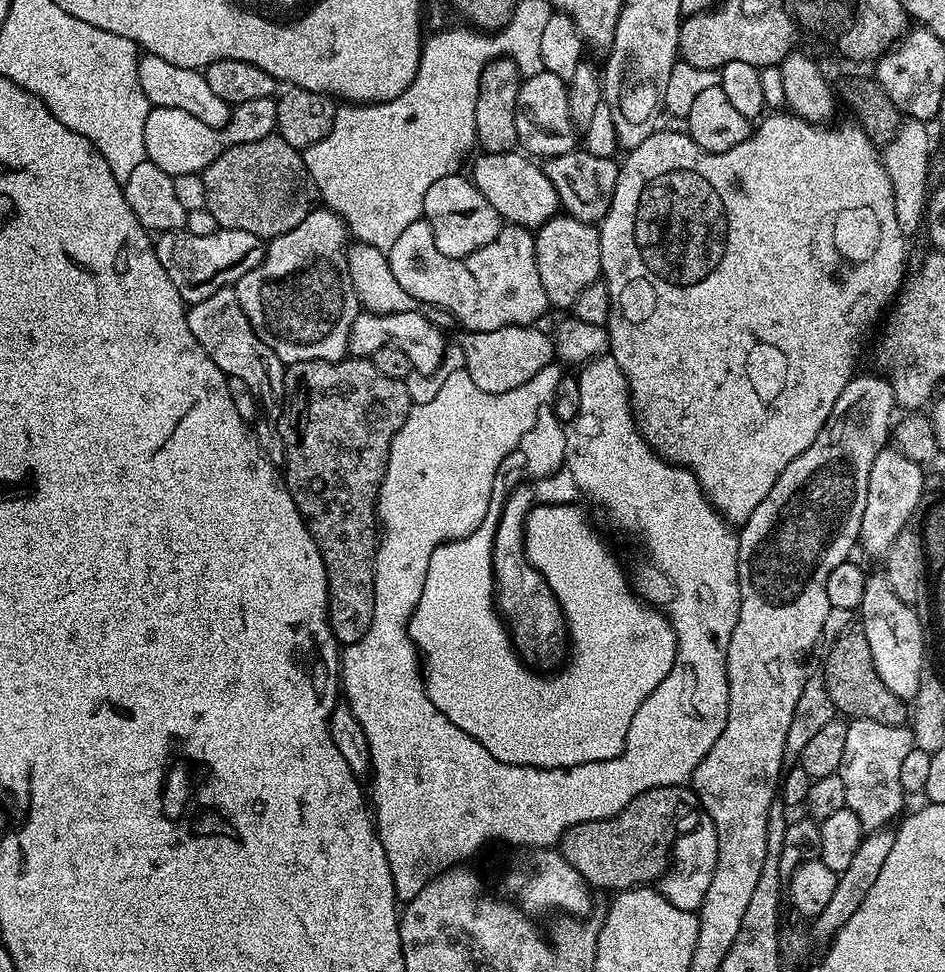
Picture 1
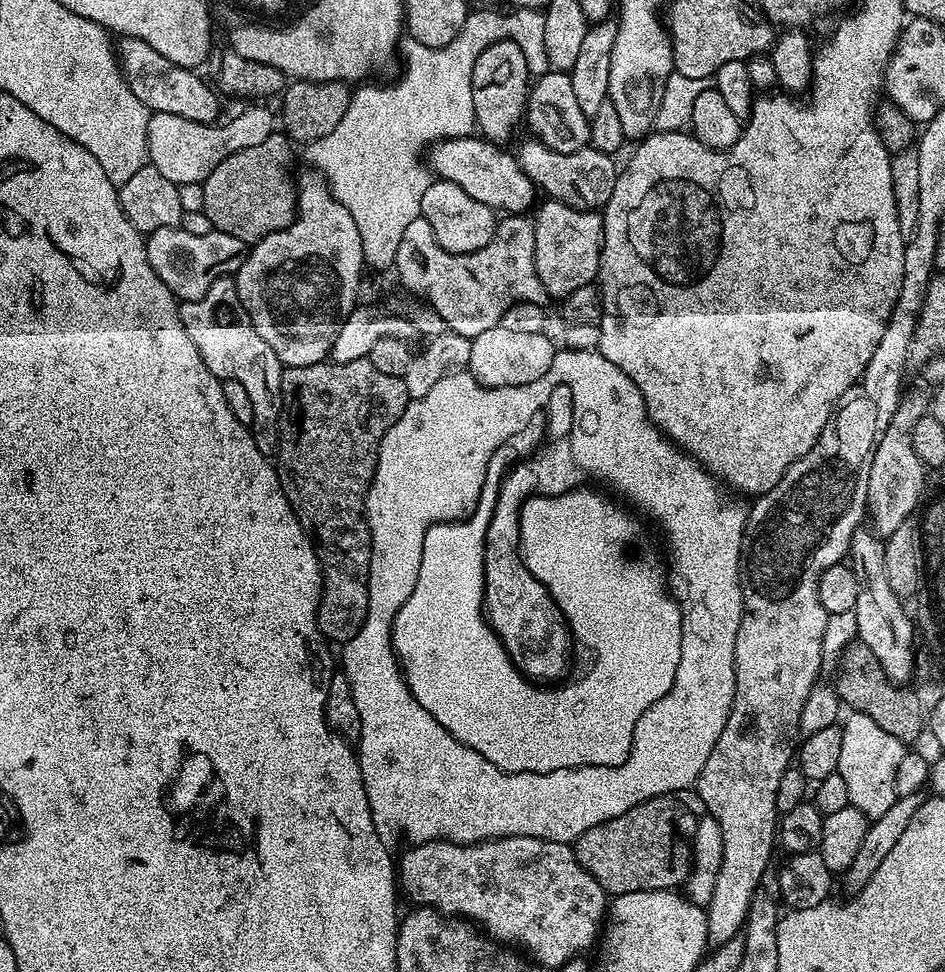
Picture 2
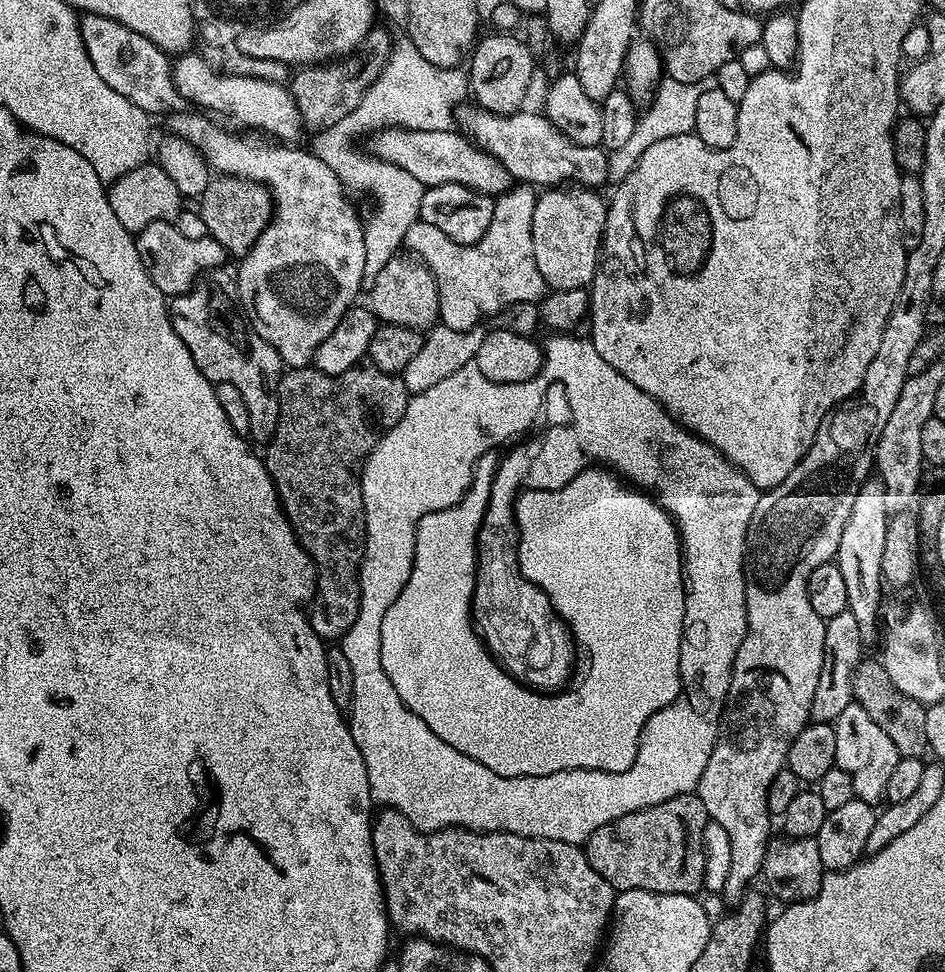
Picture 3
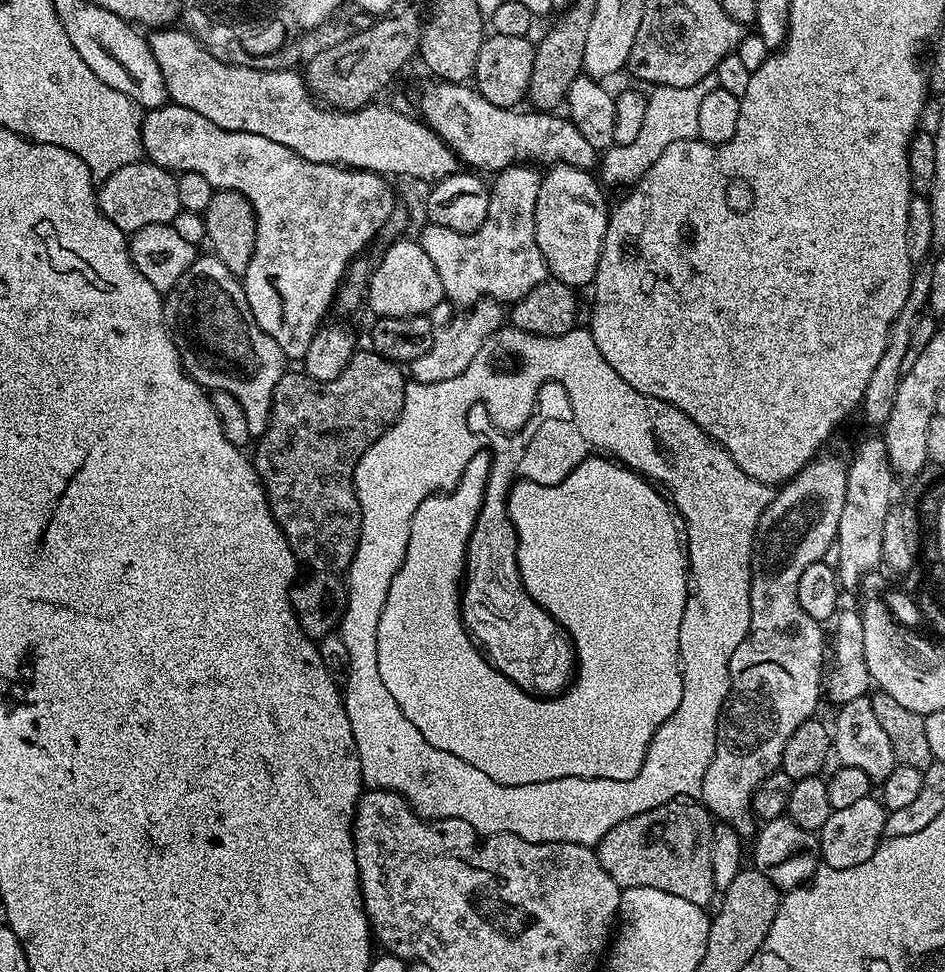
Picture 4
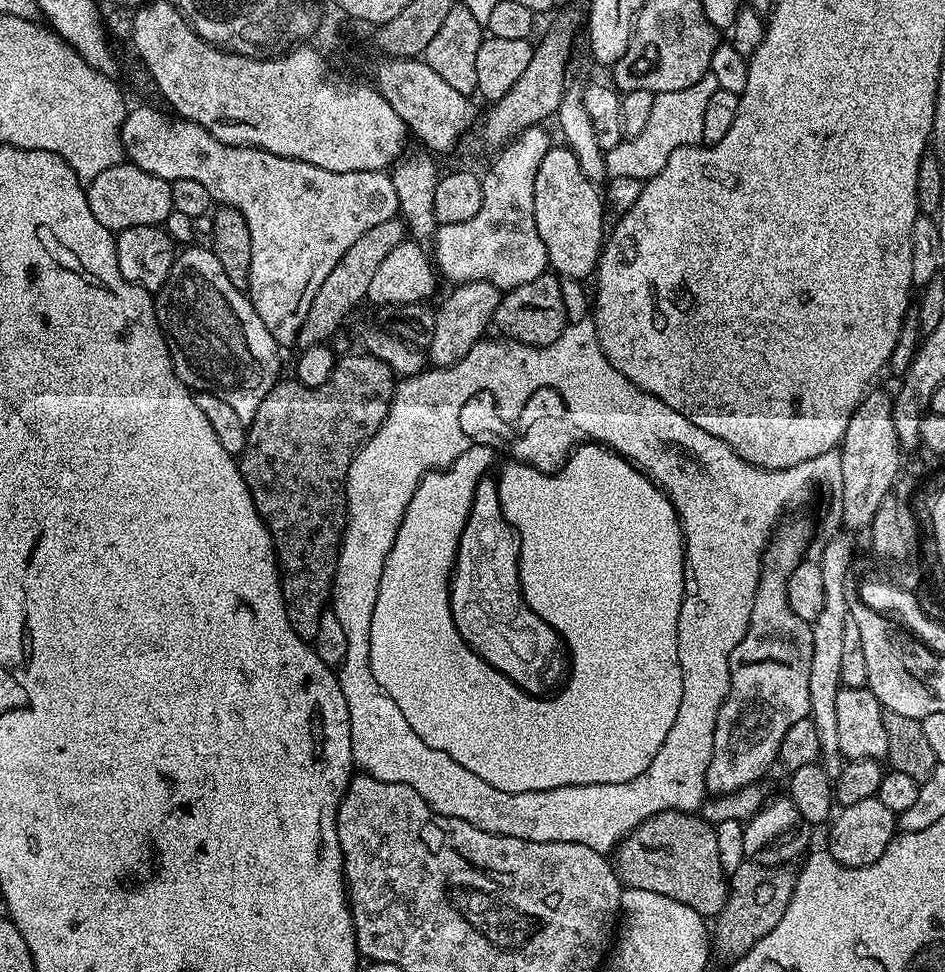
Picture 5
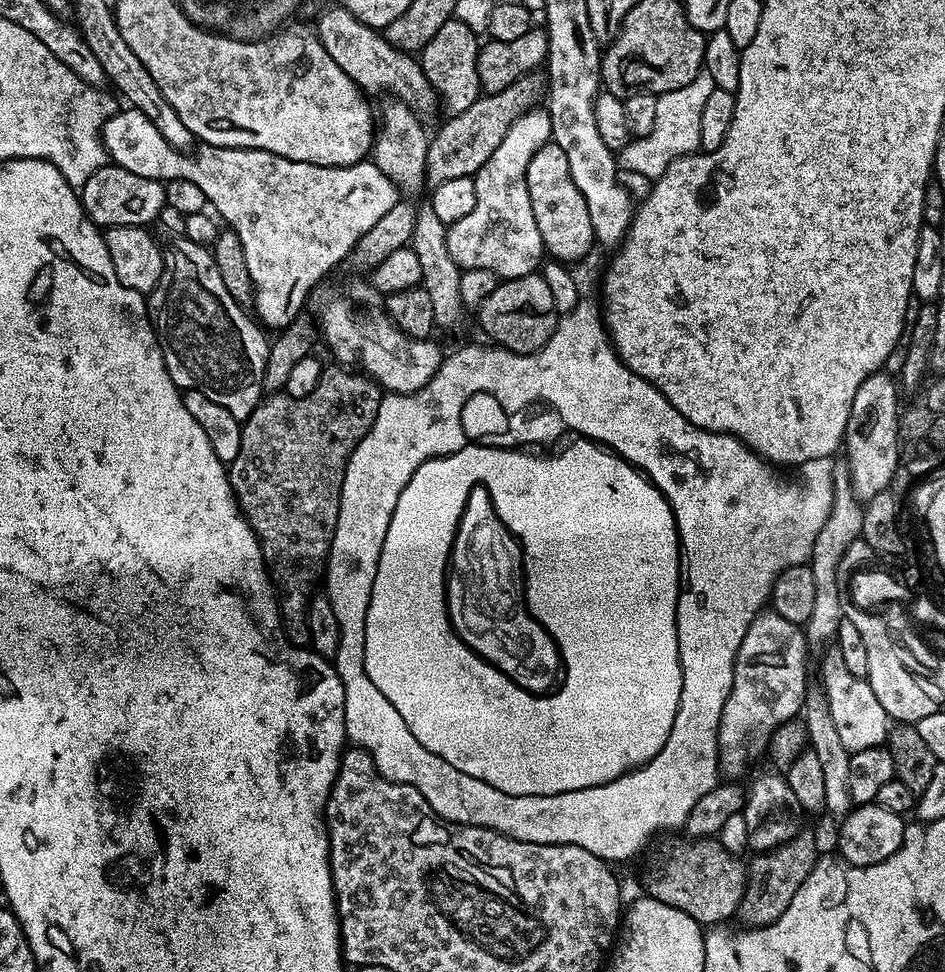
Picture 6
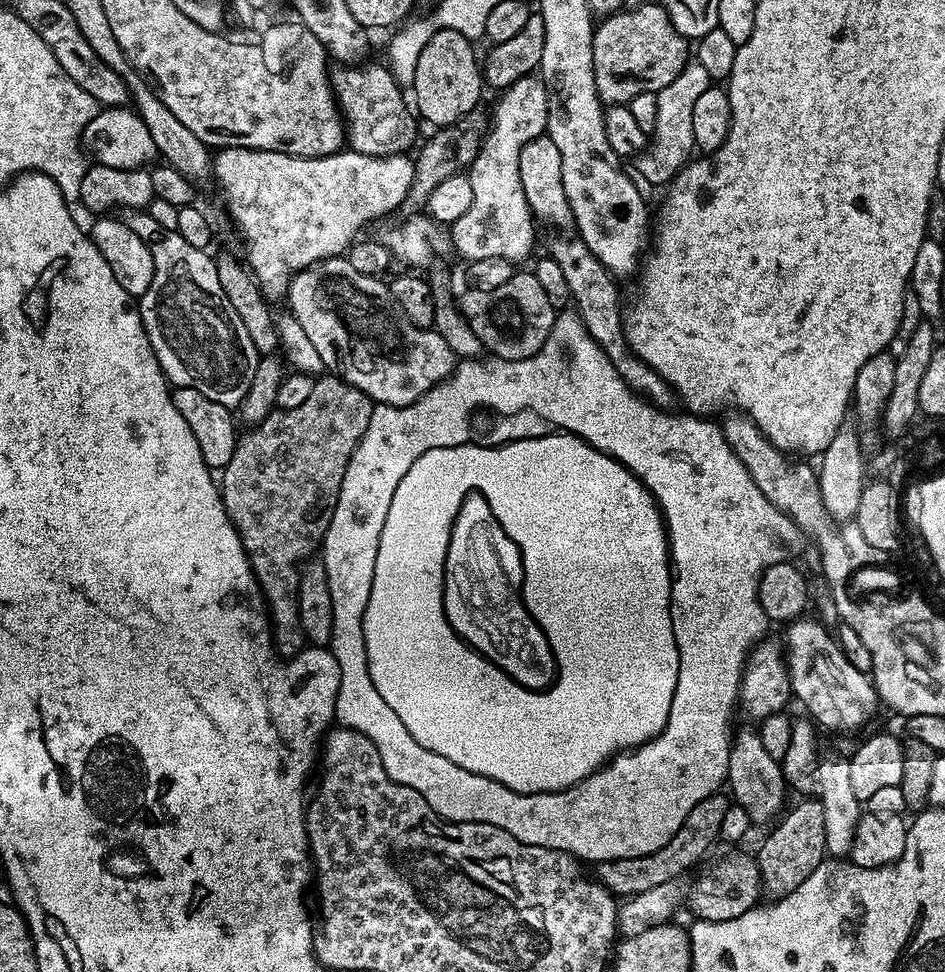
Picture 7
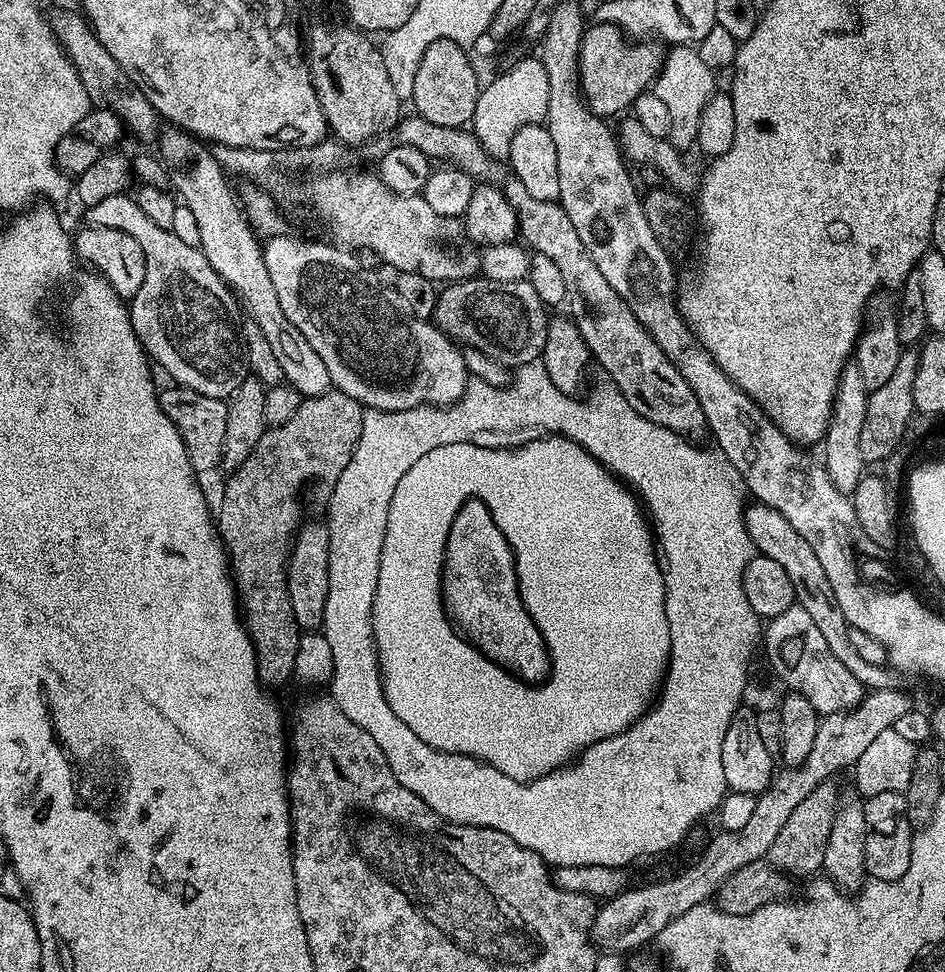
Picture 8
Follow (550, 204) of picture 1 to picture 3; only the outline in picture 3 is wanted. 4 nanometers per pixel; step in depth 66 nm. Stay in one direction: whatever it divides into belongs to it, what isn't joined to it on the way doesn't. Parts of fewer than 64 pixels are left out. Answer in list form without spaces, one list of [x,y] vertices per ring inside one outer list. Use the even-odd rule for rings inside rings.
[[[381,128],[370,141],[371,155],[406,170],[406,174],[414,174],[414,178],[418,178],[418,182],[422,182],[425,188],[457,184],[495,198],[514,184],[512,176],[502,166],[502,162],[498,162],[498,158],[483,152],[456,130]]]

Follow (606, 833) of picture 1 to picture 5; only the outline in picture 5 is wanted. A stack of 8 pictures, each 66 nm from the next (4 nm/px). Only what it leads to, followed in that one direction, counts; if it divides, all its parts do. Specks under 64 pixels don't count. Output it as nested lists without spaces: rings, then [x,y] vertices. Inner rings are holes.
[[[659,812],[646,818],[616,845],[614,867],[621,885],[666,894],[705,918],[719,916],[728,897],[730,876],[718,858],[715,827],[699,814]]]

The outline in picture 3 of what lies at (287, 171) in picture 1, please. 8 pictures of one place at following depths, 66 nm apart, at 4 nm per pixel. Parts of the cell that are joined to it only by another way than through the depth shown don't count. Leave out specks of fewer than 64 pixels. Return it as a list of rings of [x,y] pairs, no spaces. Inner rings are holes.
[[[217,175],[209,179],[206,190],[198,198],[198,211],[206,230],[212,239],[218,241],[229,257],[243,258],[258,242],[258,238],[268,228],[274,211],[272,193],[255,180],[241,176]]]

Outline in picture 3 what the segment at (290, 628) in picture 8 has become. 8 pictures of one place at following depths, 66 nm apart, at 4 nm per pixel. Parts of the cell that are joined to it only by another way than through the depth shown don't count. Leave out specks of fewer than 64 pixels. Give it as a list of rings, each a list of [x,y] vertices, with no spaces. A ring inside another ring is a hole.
[[[361,362],[355,368],[346,370],[337,376],[322,374],[315,366],[305,366],[303,368],[288,368],[280,377],[280,417],[278,418],[275,434],[272,435],[272,439],[268,441],[263,449],[262,459],[276,487],[276,493],[280,499],[280,507],[283,508],[286,518],[294,530],[296,541],[307,550],[308,557],[316,563],[317,577],[314,597],[316,612],[309,611],[307,618],[312,627],[312,633],[325,642],[339,641],[348,633],[350,626],[354,626],[354,618],[358,618],[358,610],[360,609],[360,563],[364,557],[364,503],[362,502],[362,490],[359,486],[360,470],[363,468],[365,460],[368,459],[368,455],[375,450],[376,443],[400,421],[409,399],[408,387],[404,385],[400,376],[386,374],[374,367],[370,362]]]

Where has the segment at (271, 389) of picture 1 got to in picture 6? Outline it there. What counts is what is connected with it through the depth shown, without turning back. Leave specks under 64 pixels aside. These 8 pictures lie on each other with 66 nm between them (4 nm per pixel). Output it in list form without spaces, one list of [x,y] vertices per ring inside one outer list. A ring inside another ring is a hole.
[[[176,238],[172,245],[167,245],[164,252],[164,269],[162,270],[162,278],[158,278],[158,286],[154,286],[154,290],[147,297],[148,314],[152,318],[152,323],[156,325],[156,337],[160,340],[160,349],[164,355],[166,362],[166,370],[170,374],[170,378],[176,383],[177,388],[181,390],[192,390],[206,394],[206,398],[211,398],[213,402],[218,402],[218,406],[226,406],[226,410],[230,410],[230,414],[234,414],[234,418],[238,421],[245,421],[249,414],[254,411],[260,404],[264,391],[264,371],[268,362],[268,350],[270,347],[269,337],[266,335],[265,329],[251,315],[247,316],[245,305],[240,304],[230,296],[230,290],[226,290],[226,285],[222,283],[222,274],[218,274],[218,266],[216,259],[212,257],[211,251],[207,247],[203,248],[200,244],[195,244],[192,240],[180,240],[184,238]]]

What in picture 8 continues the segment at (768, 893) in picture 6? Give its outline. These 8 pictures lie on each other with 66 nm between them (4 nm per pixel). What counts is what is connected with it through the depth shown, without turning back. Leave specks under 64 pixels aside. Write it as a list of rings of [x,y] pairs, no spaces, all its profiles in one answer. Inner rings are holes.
[[[825,782],[806,796],[805,799],[793,811],[790,818],[787,819],[785,826],[779,831],[778,836],[774,839],[774,844],[770,846],[766,857],[769,864],[778,872],[785,872],[788,876],[799,878],[799,876],[808,876],[812,878],[823,869],[824,855],[826,854],[826,842],[830,842],[830,826],[834,826],[836,809],[842,803],[842,795],[838,789],[832,785],[832,782]]]

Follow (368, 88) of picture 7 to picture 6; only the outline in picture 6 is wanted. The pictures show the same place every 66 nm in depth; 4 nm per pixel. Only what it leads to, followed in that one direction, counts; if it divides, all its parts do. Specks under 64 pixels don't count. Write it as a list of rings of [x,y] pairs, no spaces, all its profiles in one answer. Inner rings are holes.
[[[395,98],[387,101],[389,104],[378,112],[378,127],[374,132],[374,143],[370,153],[371,163],[377,164],[396,184],[397,189],[405,197],[416,198],[423,188],[426,188],[426,154],[428,153],[429,133],[424,133],[420,125],[421,117],[413,112],[408,105]]]

